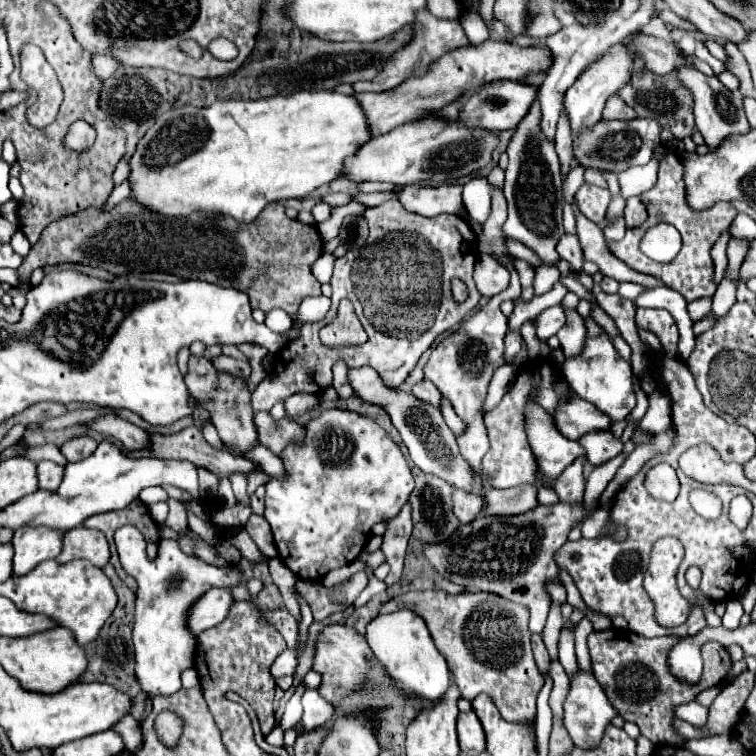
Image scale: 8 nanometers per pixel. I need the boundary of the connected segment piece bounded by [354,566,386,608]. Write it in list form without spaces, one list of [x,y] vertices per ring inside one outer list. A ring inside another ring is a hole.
[[[366,566],[364,568],[364,572],[366,572],[366,576],[368,576],[368,586],[362,590],[362,594],[356,598],[356,602],[354,602],[354,606],[358,608],[358,606],[362,606],[362,604],[366,604],[374,594],[378,594],[378,592],[384,592],[386,590],[386,584],[382,582],[382,580],[378,580],[376,578],[376,574],[374,574],[374,570],[370,568],[370,566]]]

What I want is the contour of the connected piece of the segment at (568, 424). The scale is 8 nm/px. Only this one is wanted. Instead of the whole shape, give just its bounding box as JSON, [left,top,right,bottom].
[554,394,610,440]

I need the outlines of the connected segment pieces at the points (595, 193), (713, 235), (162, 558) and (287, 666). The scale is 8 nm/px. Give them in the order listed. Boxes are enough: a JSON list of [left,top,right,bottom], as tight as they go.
[[576,184,610,224],[608,152,736,302],[114,524,240,696],[272,644,300,678]]

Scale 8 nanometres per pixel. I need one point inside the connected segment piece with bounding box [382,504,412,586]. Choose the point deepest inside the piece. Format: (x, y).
(398, 530)

